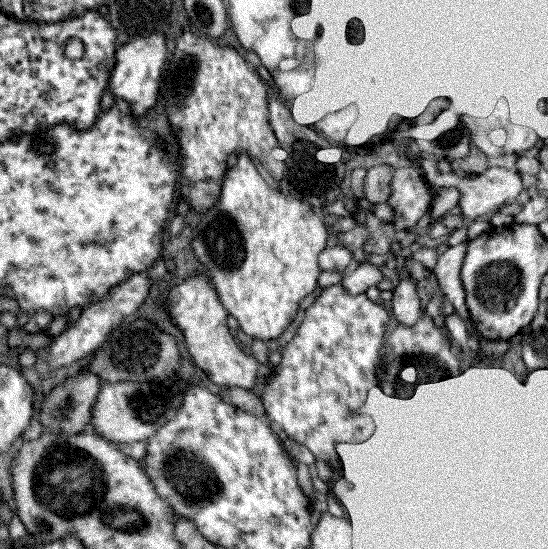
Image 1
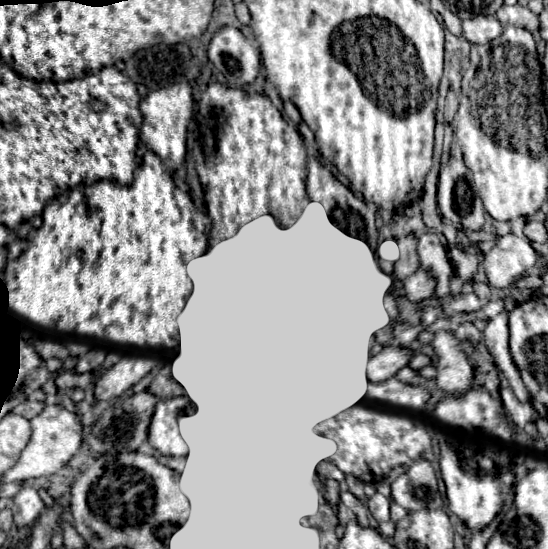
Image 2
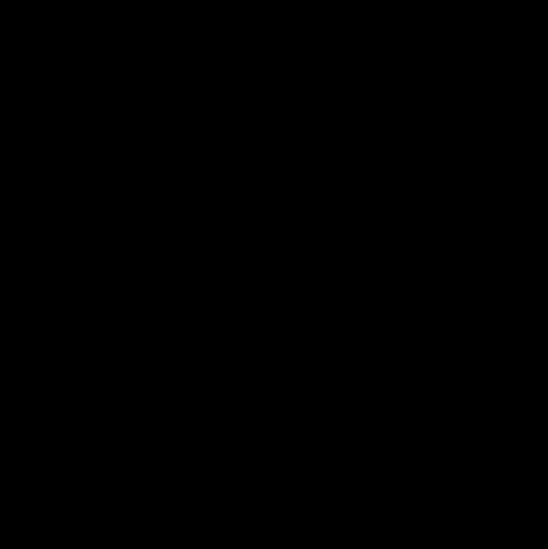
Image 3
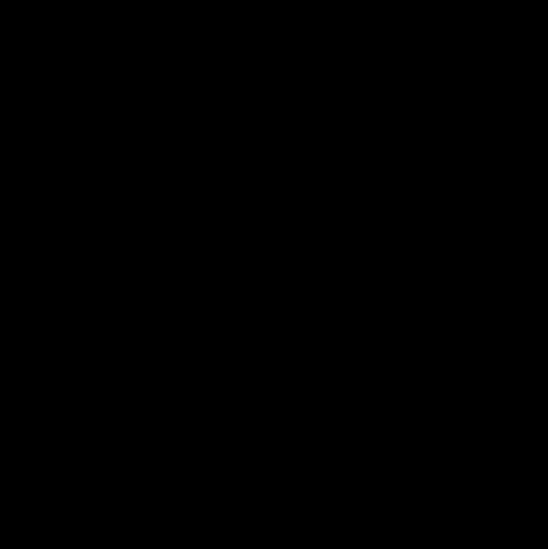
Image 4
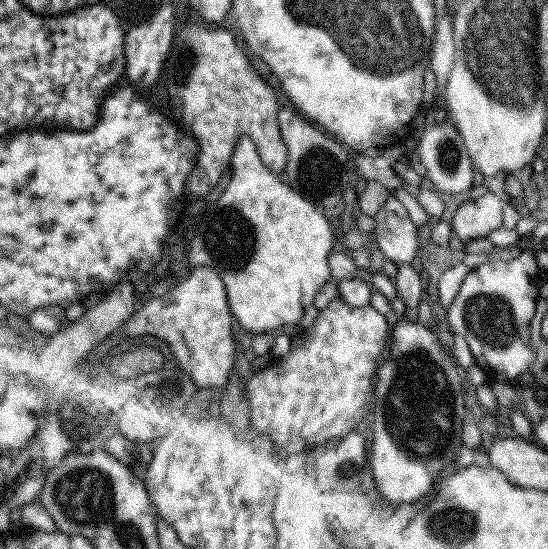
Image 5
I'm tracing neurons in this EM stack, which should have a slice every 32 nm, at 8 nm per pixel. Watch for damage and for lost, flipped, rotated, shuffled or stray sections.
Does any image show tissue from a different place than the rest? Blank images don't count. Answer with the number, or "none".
none

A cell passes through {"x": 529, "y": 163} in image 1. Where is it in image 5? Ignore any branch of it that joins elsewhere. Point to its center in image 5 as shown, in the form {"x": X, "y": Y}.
{"x": 512, "y": 185}

